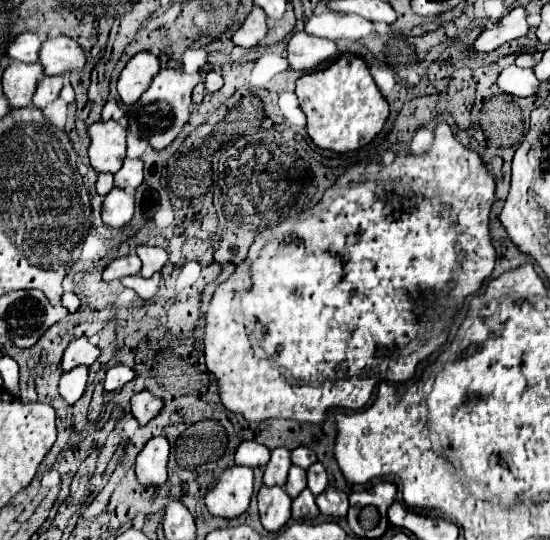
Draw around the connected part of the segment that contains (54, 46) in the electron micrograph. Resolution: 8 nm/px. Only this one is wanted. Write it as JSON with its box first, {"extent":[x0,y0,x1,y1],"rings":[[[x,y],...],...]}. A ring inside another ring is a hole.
{"extent":[40,37,86,75],"rings":[[[50,37],[42,43],[40,63],[44,65],[44,75],[64,75],[68,71],[82,71],[86,55],[74,39]]]}

